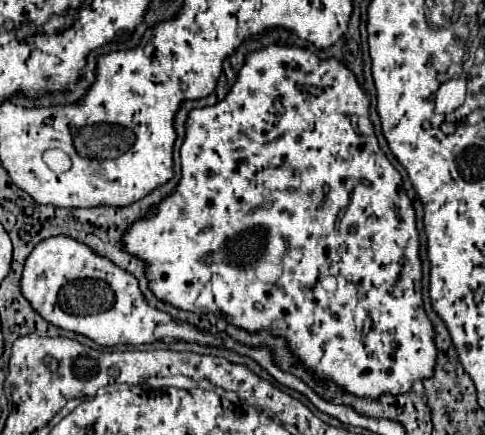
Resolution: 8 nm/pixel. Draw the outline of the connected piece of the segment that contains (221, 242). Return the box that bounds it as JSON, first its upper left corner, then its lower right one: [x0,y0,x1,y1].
[122,43,438,399]

